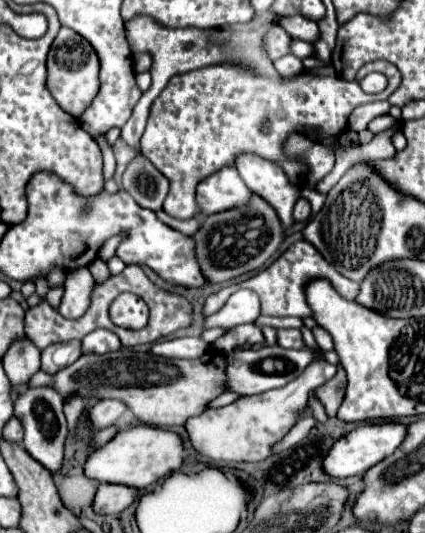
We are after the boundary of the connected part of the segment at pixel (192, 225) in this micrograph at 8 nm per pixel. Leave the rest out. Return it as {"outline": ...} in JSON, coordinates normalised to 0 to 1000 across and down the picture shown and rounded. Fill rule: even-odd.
{"outline":[[[386,400],[386,418],[391,418],[395,426],[405,426],[405,430],[433,437],[433,441],[456,441],[456,437],[471,430],[475,411],[438,411],[438,415],[424,415],[424,411],[409,411],[409,407],[400,407],[400,403]]]}

